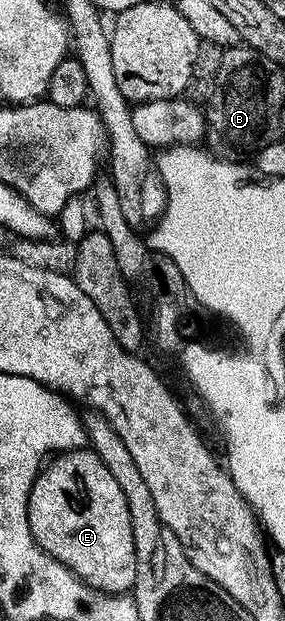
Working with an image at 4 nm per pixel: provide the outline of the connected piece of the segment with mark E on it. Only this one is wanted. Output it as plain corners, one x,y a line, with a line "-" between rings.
89,447
55,455
39,471
28,498
28,526
39,546
73,576
80,577
95,593
126,594
133,589
136,582
136,550
132,542
128,502
108,466
104,466
104,462
100,462
98,455

